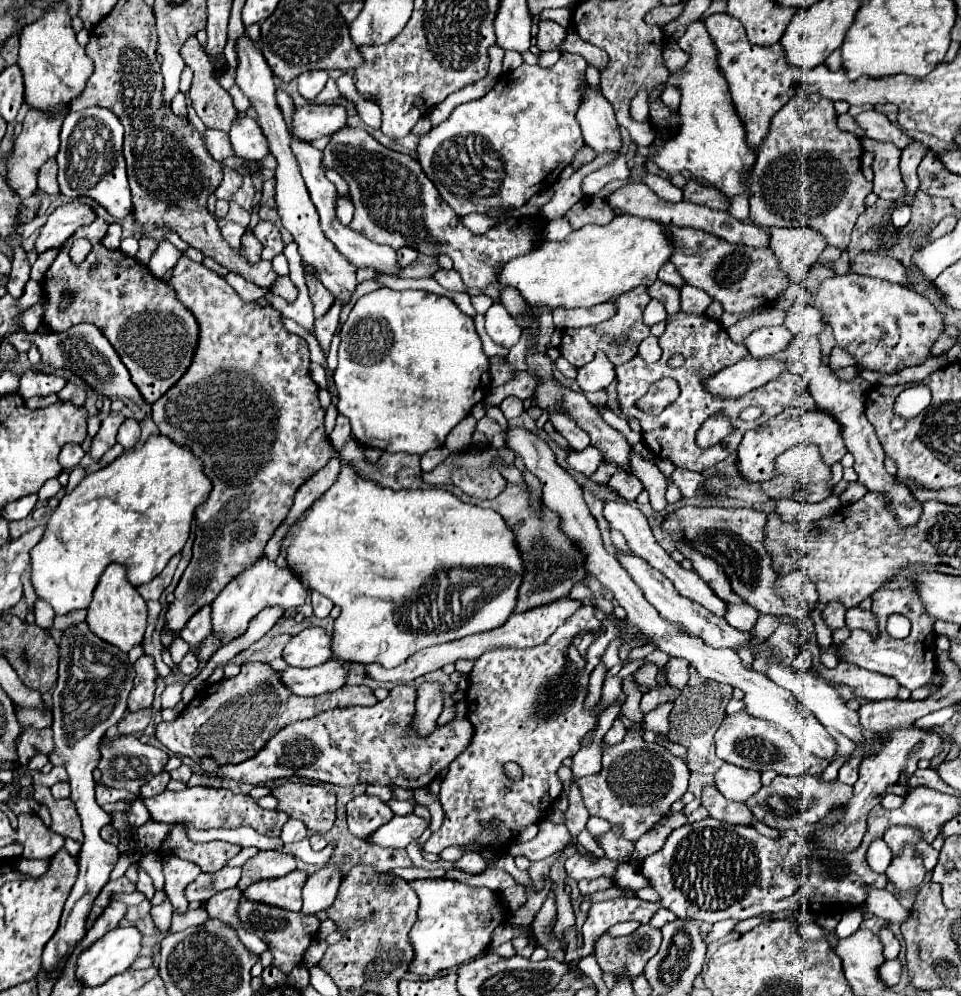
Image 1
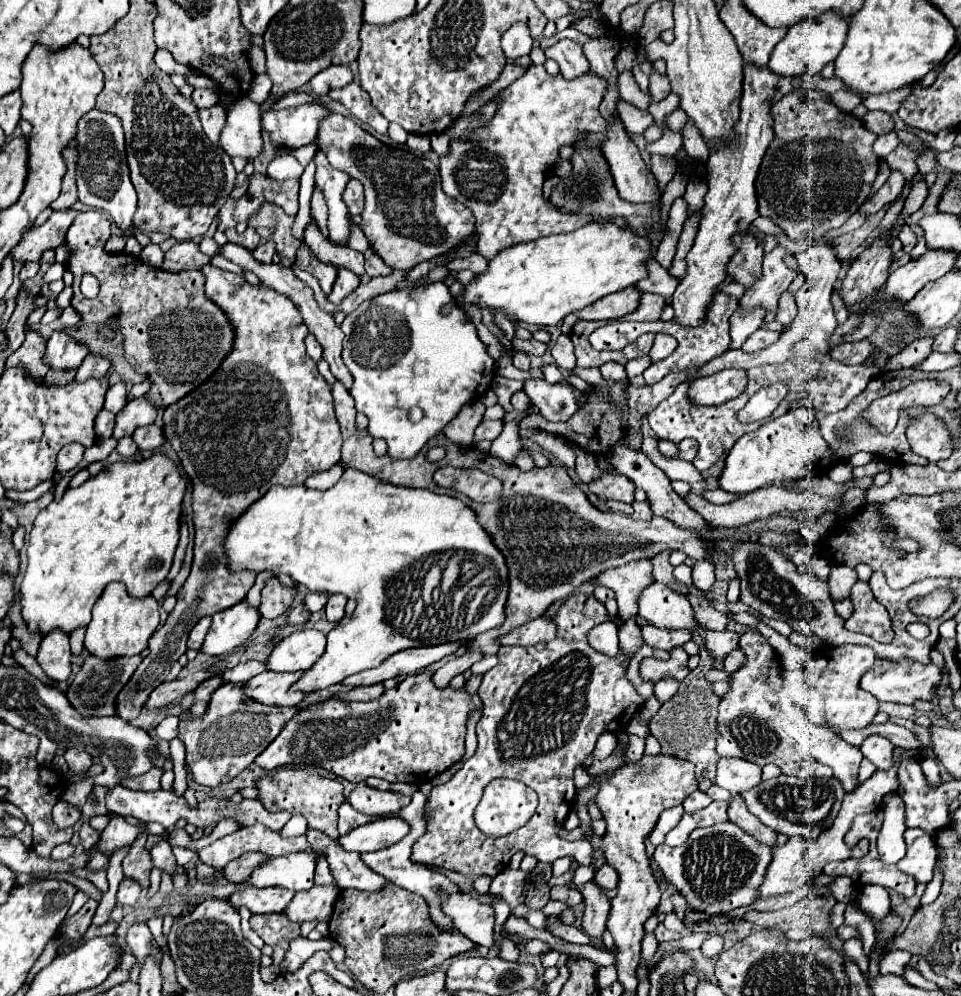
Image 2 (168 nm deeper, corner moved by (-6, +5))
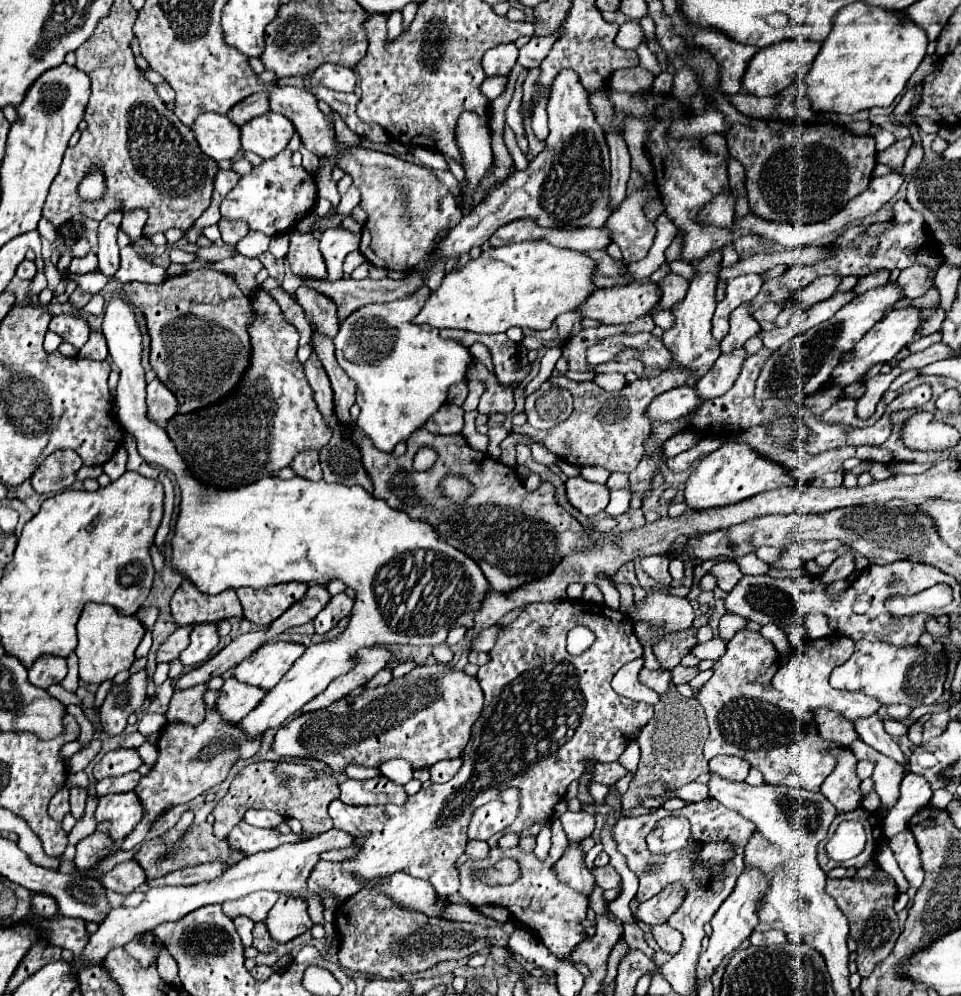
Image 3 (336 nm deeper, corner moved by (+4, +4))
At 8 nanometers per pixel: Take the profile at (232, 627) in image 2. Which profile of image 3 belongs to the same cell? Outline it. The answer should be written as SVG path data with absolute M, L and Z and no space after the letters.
M195 624L189 636L189 646L179 654L183 666L195 666L209 658L211 650L219 644L217 626L213 624Z

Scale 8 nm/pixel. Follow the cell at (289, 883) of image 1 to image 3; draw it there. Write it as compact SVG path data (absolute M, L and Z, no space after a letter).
M257 892L257 894L249 894L245 898L239 900L229 900L223 904L223 912L229 918L237 918L237 916L247 916L253 922L265 922L269 910L273 908L273 904L279 900L279 894L275 892Z

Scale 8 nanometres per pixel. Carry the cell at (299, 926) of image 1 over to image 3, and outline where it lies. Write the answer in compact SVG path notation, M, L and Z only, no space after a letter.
M257 922L255 928L253 928L253 948L257 948L259 952L271 952L275 950L275 942L273 938L269 938L269 932L267 932L267 926L263 922Z

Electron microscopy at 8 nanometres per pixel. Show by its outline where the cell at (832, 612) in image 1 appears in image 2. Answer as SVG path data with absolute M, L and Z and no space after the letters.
M833 565L829 575L829 593L833 601L843 601L849 597L853 583L857 581L857 573L853 569L847 569L845 565Z

